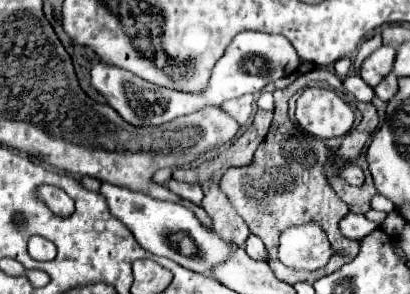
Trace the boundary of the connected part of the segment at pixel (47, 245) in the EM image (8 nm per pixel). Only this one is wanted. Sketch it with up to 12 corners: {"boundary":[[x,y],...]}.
{"boundary":[[39,236],[28,242],[30,256],[39,261],[55,258],[55,245]]}

